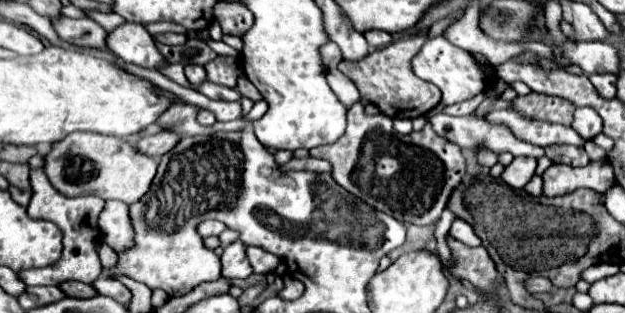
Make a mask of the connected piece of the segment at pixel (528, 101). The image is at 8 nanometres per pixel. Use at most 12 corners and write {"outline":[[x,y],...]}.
{"outline":[[537,92],[517,96],[523,118],[563,126],[573,122],[569,100]]}

